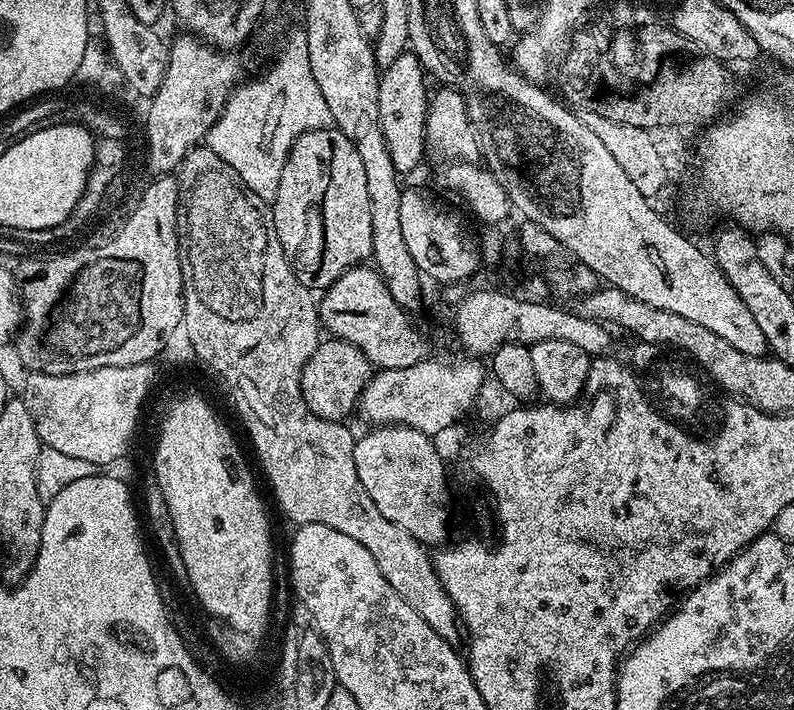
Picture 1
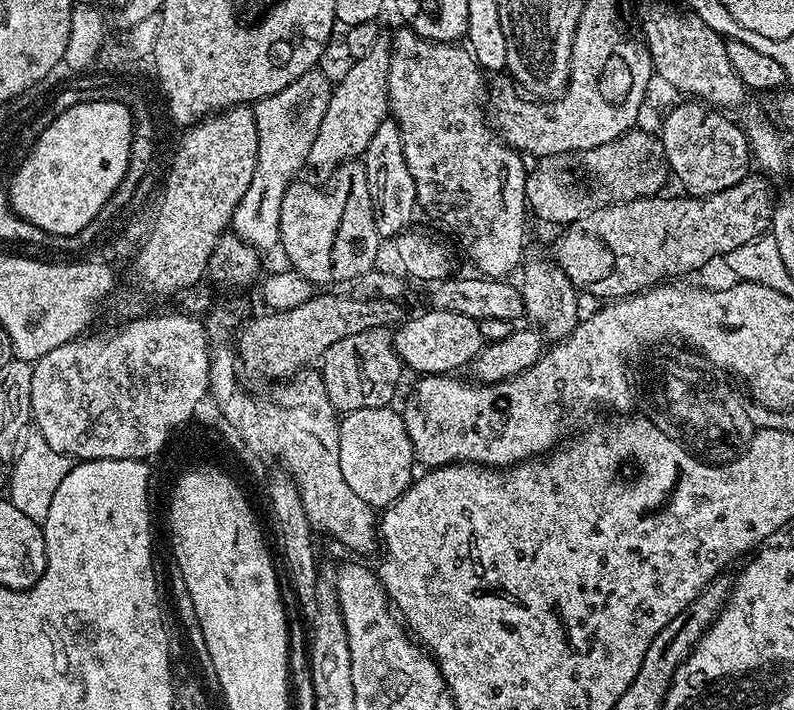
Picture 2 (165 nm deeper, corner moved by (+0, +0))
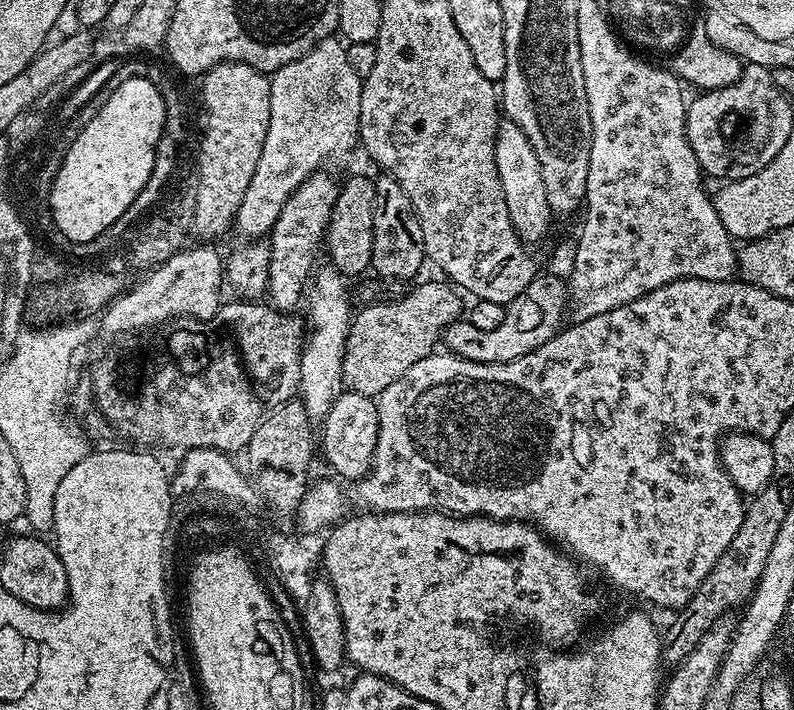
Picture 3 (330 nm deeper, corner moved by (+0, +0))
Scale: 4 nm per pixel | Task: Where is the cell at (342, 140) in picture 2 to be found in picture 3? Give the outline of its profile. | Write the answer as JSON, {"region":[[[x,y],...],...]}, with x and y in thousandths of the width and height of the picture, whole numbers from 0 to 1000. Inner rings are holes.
{"region":[[[399,239],[360,279],[360,290],[350,301],[343,325],[336,334],[340,352],[340,380],[338,382],[338,408],[335,423],[350,439],[364,442],[379,432],[385,417],[398,372],[398,354],[404,354],[418,297],[428,277],[429,261],[409,239]]]}

